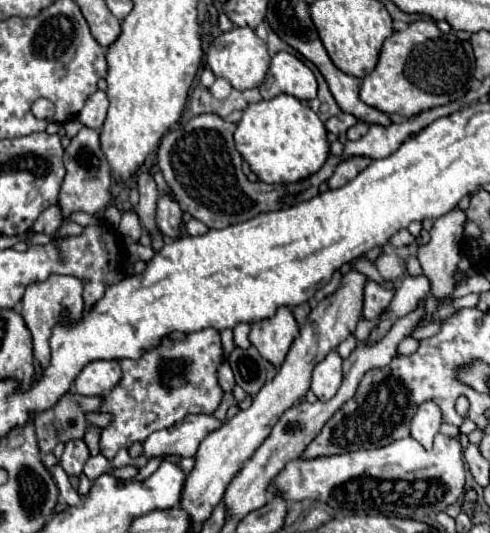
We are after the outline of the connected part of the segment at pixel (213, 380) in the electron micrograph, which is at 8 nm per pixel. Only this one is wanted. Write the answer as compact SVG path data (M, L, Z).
M217 329L189 333L183 341L163 339L153 351L141 359L121 359L123 379L111 389L101 411L113 413L113 423L101 433L101 455L113 459L121 447L145 441L149 433L167 429L189 413L213 413L223 397L217 383L217 367L221 363L221 337Z

